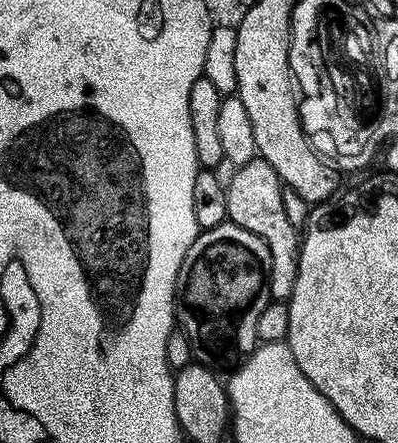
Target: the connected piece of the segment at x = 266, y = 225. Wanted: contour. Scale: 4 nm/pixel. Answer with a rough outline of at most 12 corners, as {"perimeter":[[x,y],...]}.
{"perimeter":[[263,157],[226,185],[227,218],[270,252],[270,295],[289,302],[300,233]]}

